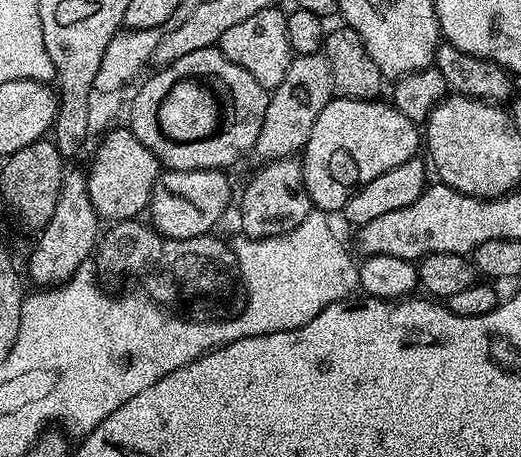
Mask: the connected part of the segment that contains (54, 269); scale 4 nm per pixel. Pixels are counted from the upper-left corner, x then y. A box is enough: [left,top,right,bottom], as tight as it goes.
[28,173,102,288]

